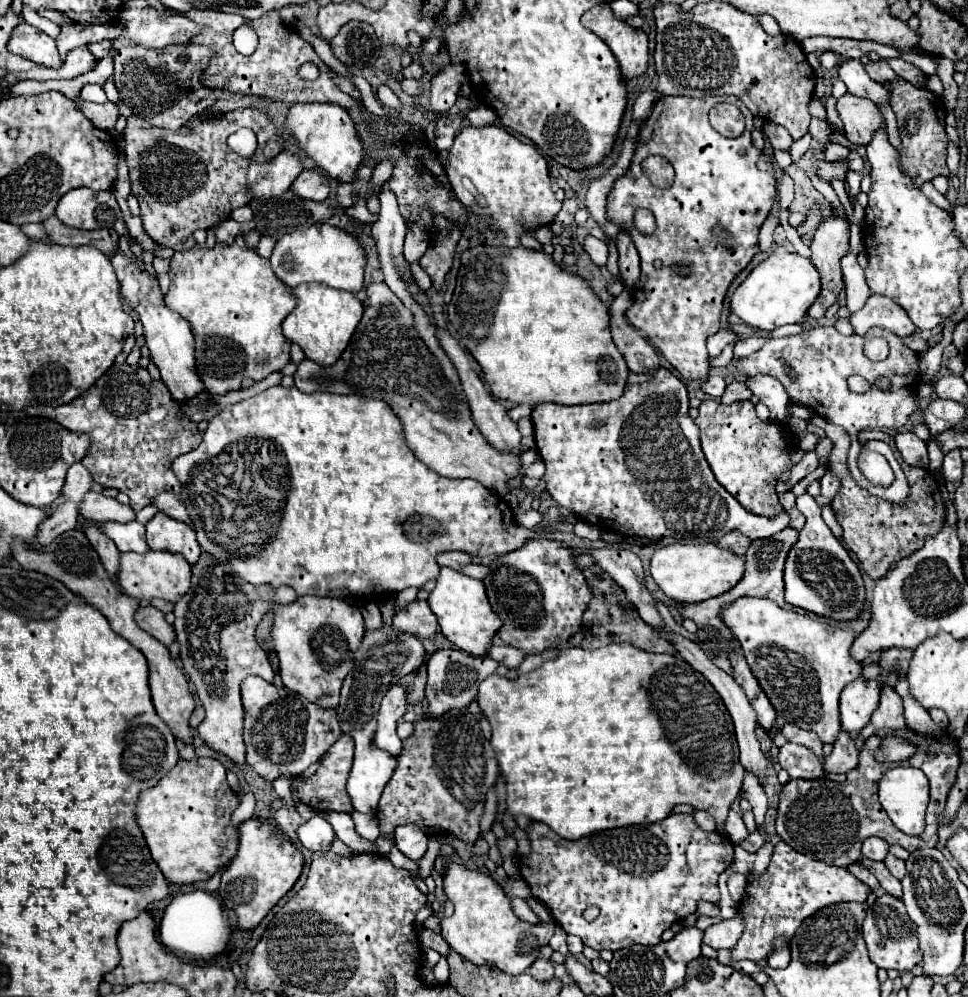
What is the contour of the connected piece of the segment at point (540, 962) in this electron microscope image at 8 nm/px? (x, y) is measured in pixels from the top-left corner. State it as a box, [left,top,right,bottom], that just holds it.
[528,959,554,981]

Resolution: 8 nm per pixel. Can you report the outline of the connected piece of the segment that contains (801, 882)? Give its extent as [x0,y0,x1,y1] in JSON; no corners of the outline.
[732,841,870,963]

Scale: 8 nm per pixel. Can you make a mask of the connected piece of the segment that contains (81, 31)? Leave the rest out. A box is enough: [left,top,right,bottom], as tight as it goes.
[60,23,122,59]

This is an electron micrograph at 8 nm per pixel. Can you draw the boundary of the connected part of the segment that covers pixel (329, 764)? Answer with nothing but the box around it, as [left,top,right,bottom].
[300,735,354,813]

